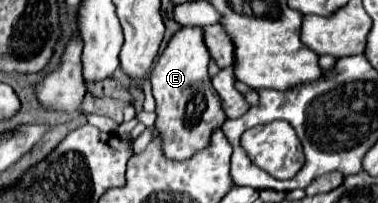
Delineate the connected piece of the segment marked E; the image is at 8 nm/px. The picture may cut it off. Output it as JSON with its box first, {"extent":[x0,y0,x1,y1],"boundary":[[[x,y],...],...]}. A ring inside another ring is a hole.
{"extent":[150,28,222,160],"boundary":[[[180,28],[152,68],[150,82],[156,100],[154,130],[162,136],[162,150],[170,160],[188,160],[208,148],[212,132],[222,124],[220,100],[208,78],[208,62],[210,54],[202,40],[202,28]]]}

